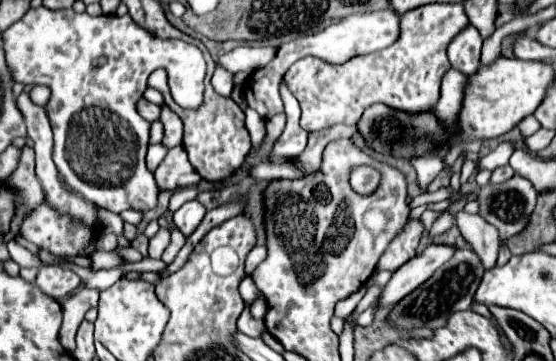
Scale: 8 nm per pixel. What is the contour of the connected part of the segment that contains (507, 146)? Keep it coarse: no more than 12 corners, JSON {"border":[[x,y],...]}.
{"border":[[502,141],[478,161],[478,169],[494,171],[508,165],[514,145]]}

